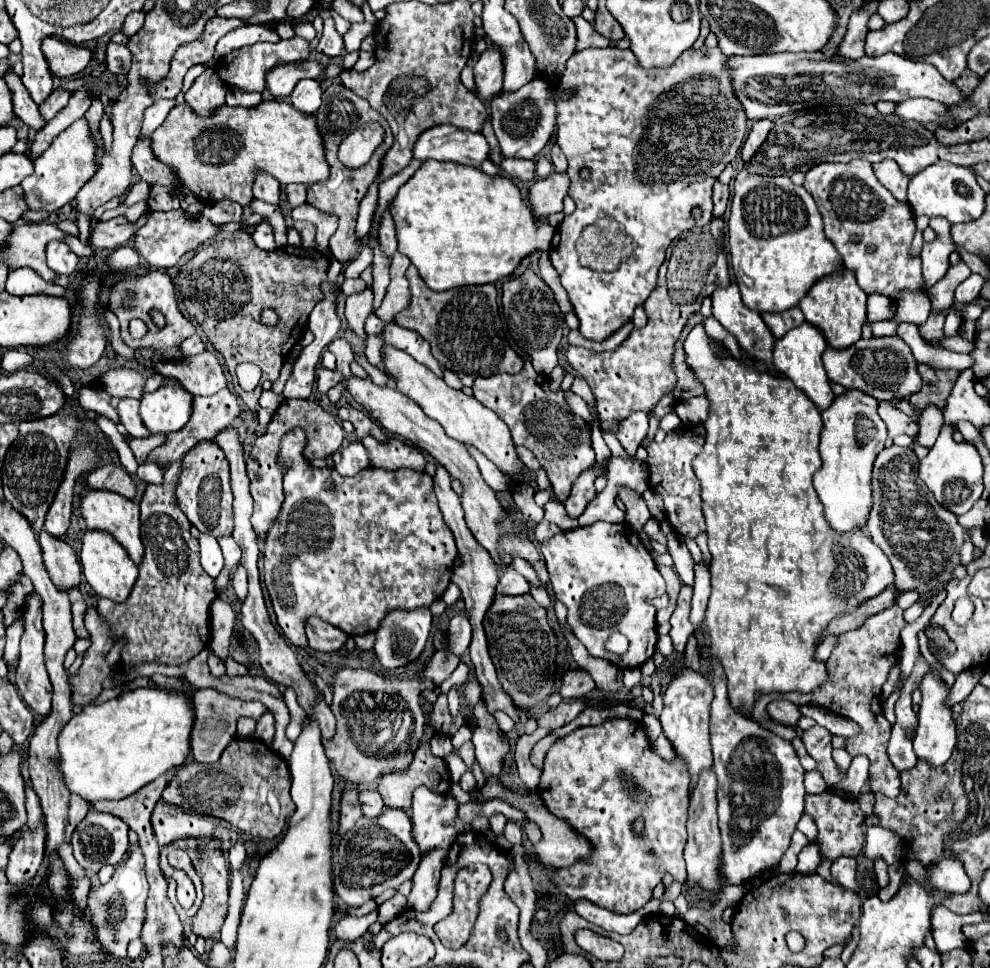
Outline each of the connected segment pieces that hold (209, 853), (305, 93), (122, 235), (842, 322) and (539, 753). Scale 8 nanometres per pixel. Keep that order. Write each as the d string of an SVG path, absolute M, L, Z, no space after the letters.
M182 838L182 840L174 840L168 846L164 846L160 850L160 870L166 876L166 852L170 848L184 848L194 864L196 874L202 878L202 886L204 886L204 902L198 910L198 914L192 918L192 932L204 940L214 940L220 934L222 922L226 918L226 900L228 900L228 866L226 866L226 858L224 852L220 848L220 842L214 838Z
M300 80L294 92L290 94L292 106L306 114L314 114L320 108L320 102L322 102L320 98L322 98L322 88L316 80Z
M144 214L134 226L128 224L126 218L122 218L122 216L112 218L112 220L100 220L100 222L96 222L96 224L92 226L88 242L90 242L92 246L102 249L114 249L116 246L124 246L124 244L132 238L132 234L134 234L140 226L144 226L144 220L146 220L146 218L148 218L148 216Z
M844 270L840 274L818 280L812 290L800 300L800 310L804 312L806 322L816 326L824 334L828 346L844 350L862 338L860 328L866 322L866 298L868 294L856 284L856 278L848 270Z
M549 734L542 738L540 742L536 742L536 744L534 744L534 748L532 748L532 752L530 752L530 760L532 760L532 764L534 764L536 768L542 768L542 760L544 760L544 756L546 756L548 748L552 746L552 742L556 742L557 738L558 737L554 734Z

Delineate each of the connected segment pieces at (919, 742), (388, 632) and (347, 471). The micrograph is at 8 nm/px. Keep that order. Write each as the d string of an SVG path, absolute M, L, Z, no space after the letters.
M930 668L930 672L920 684L920 692L922 692L922 704L918 710L918 730L914 738L914 752L918 758L928 760L932 766L940 766L950 758L956 746L956 726L954 726L950 708L944 704L950 690L948 690L948 684L942 680L942 676L934 668Z
M416 608L416 610L390 610L378 630L374 632L376 634L376 642L374 642L374 654L378 658L378 662L386 668L386 670L394 670L394 668L400 668L400 666L406 666L414 660L418 660L418 656L422 654L424 646L426 646L426 640L428 640L428 634L430 634L430 628L432 628L432 614L428 608Z
M350 442L350 444L346 444L340 450L340 454L342 454L342 460L334 468L340 474L344 474L344 476L352 476L354 472L360 472L362 468L370 466L368 454L366 454L366 448L364 448L362 442Z

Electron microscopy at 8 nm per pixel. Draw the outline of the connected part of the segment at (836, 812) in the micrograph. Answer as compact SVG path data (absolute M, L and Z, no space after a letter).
M830 790L822 794L806 796L806 812L814 818L818 826L816 844L822 850L822 858L836 860L838 856L858 856L864 846L864 814L858 808L858 802L852 798L840 798Z

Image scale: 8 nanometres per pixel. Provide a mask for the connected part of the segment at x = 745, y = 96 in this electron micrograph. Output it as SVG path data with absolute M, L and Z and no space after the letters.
M821 51L756 54L730 58L726 66L730 68L736 98L748 120L776 118L820 104L876 104L880 100L904 102L908 98L930 98L946 106L960 106L968 100L968 96L958 90L954 82L948 82L934 66L896 54L876 58L862 56L860 60L846 60L840 56L826 58Z

